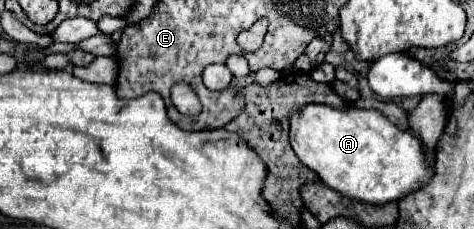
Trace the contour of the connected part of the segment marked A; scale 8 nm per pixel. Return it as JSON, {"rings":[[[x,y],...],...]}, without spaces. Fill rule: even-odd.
{"rings":[[[325,104],[303,106],[301,112],[297,110],[289,116],[289,140],[297,158],[307,168],[311,168],[329,188],[369,204],[387,204],[399,200],[401,196],[407,196],[429,184],[435,174],[433,166],[427,164],[421,142],[409,132],[401,132],[375,108],[359,108],[353,104],[345,108],[333,108]]]}

